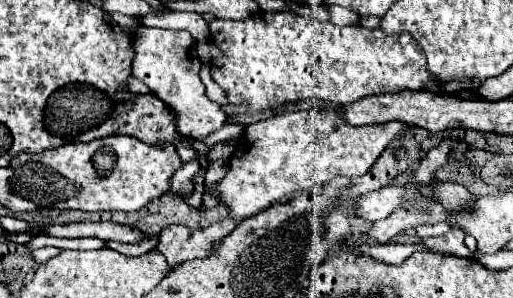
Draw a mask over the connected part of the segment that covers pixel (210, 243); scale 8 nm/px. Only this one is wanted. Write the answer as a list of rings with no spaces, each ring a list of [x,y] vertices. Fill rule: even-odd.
[[[236,218],[222,220],[218,224],[198,230],[172,224],[160,232],[158,250],[166,256],[170,268],[176,268],[186,260],[210,256],[222,242],[222,238],[228,236],[234,228],[236,228]]]

